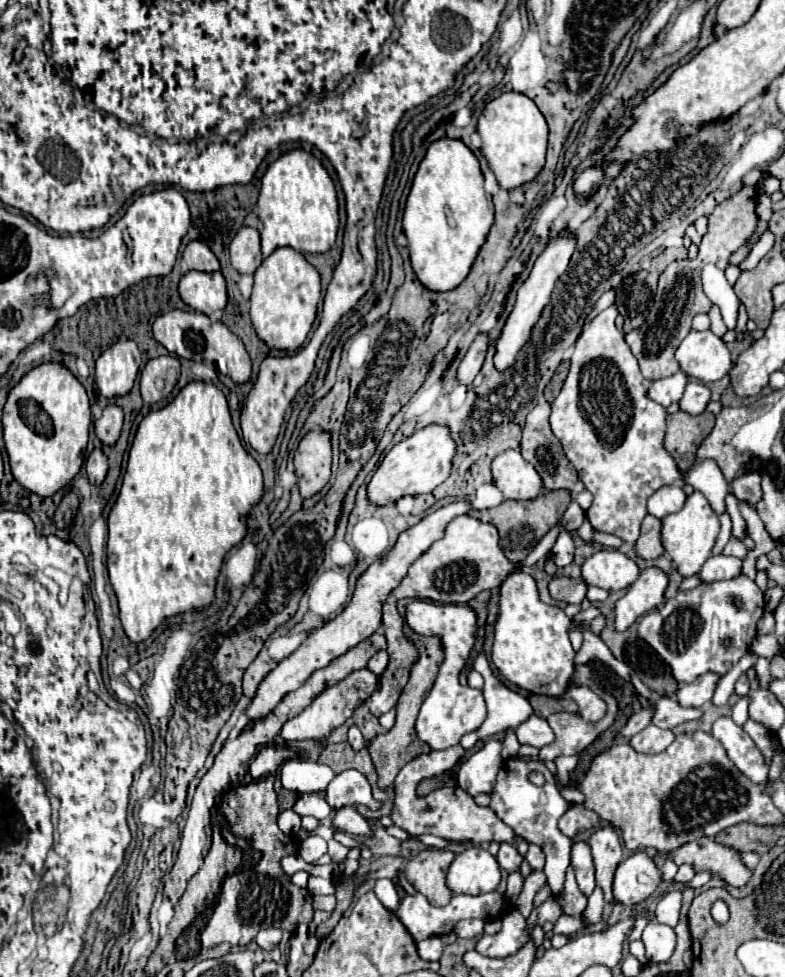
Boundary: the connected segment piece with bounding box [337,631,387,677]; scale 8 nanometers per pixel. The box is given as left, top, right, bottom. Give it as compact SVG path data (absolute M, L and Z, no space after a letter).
M375 631L369 639L361 641L357 647L349 649L345 655L341 655L337 659L337 667L341 671L341 675L345 677L347 673L351 671L357 671L357 669L363 669L367 665L367 661L381 649L385 649L385 637L381 631Z

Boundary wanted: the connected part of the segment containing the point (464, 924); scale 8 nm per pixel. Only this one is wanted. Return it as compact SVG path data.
M463 919L455 925L455 933L463 939L473 939L473 937L479 937L483 933L483 921L477 921L477 919Z

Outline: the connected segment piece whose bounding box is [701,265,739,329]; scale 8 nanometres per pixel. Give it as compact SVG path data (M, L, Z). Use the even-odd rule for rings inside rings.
M707 265L701 273L703 279L703 291L705 295L721 309L721 315L725 319L727 329L733 329L737 323L737 309L739 309L739 299L729 285L725 273L717 269L715 265Z

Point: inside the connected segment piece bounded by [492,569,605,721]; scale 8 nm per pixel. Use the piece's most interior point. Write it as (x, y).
(531, 648)

